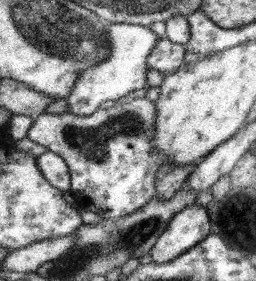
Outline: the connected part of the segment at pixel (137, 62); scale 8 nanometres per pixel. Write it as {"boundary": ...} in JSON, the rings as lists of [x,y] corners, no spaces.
{"boundary":[[[110,23],[107,28],[108,57],[100,63],[80,73],[79,80],[73,85],[72,95],[67,96],[67,112],[89,115],[99,109],[103,101],[117,101],[137,89],[145,88],[148,58],[159,44],[160,39],[149,26]]]}

